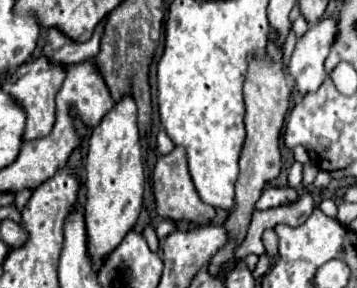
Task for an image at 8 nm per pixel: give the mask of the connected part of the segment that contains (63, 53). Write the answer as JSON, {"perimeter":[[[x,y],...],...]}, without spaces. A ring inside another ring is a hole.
{"perimeter":[[[106,19],[98,23],[98,27],[94,29],[94,35],[84,43],[72,41],[58,27],[50,27],[44,43],[44,57],[48,57],[52,63],[62,63],[62,65],[80,63],[96,57],[96,53],[100,51],[100,37],[104,31],[104,23]]]}

